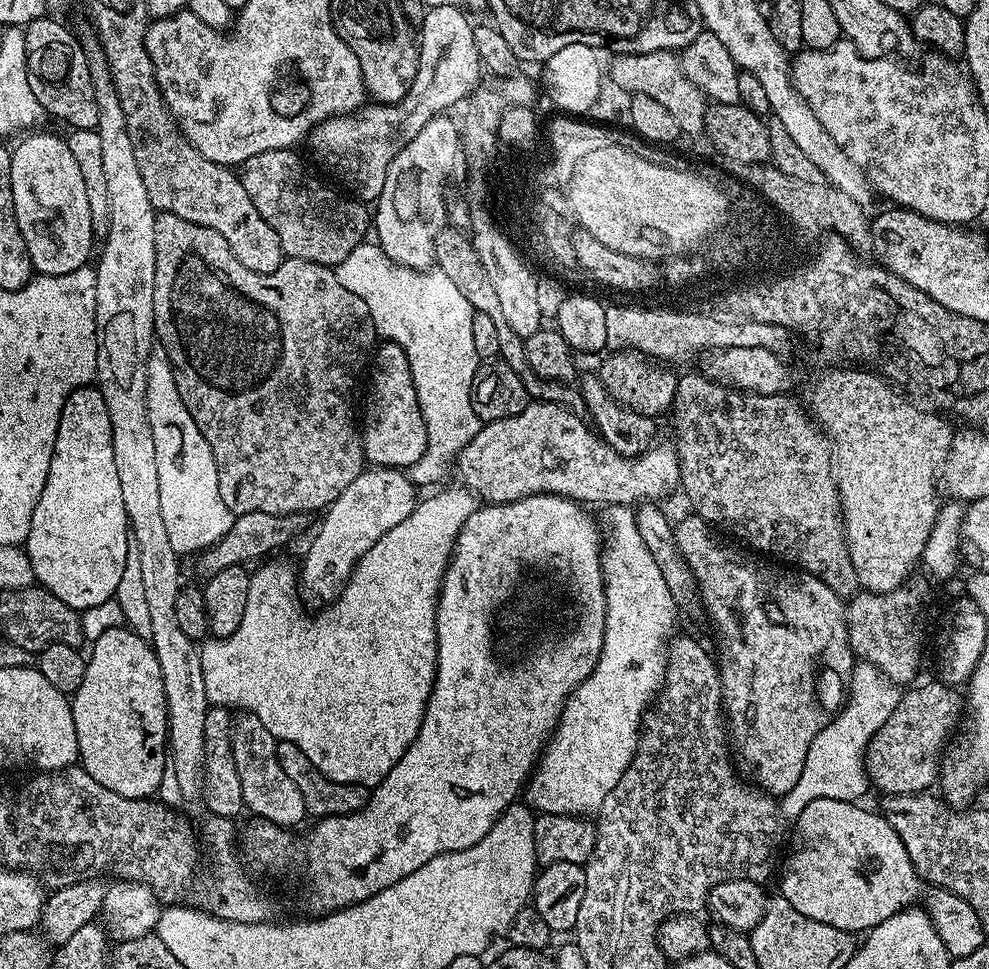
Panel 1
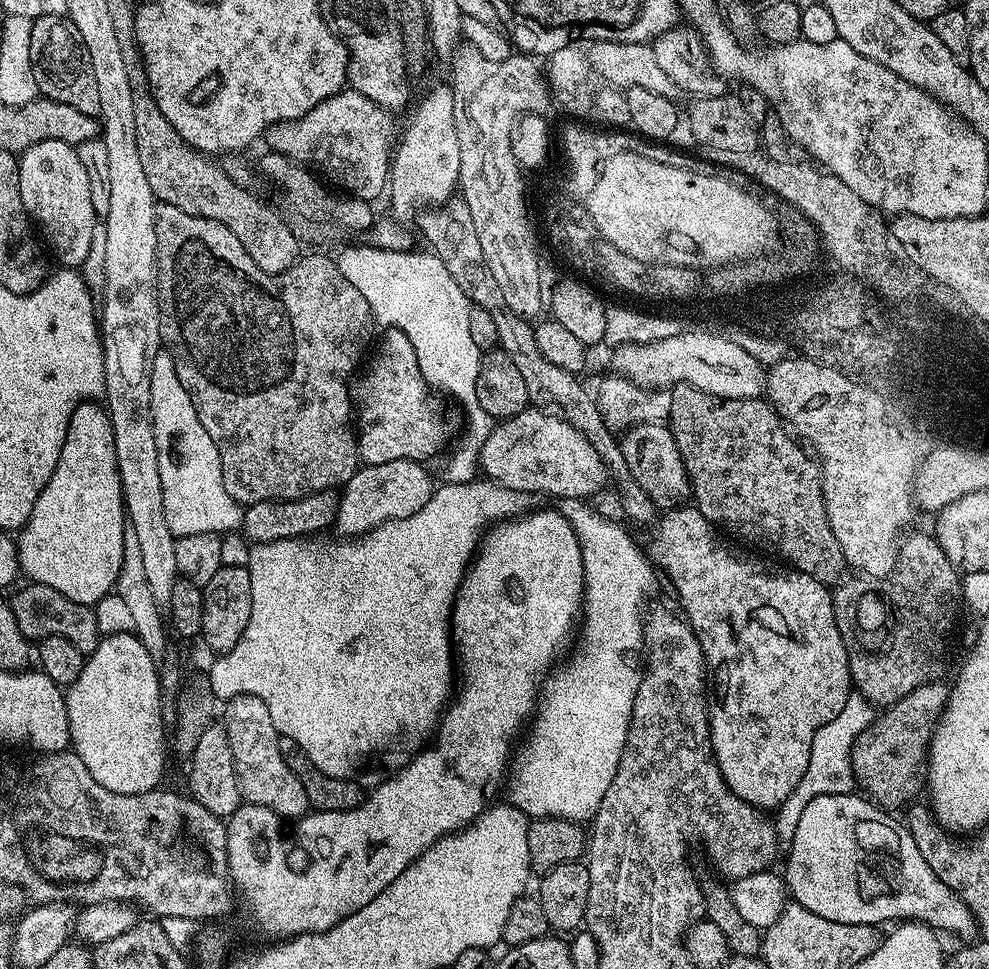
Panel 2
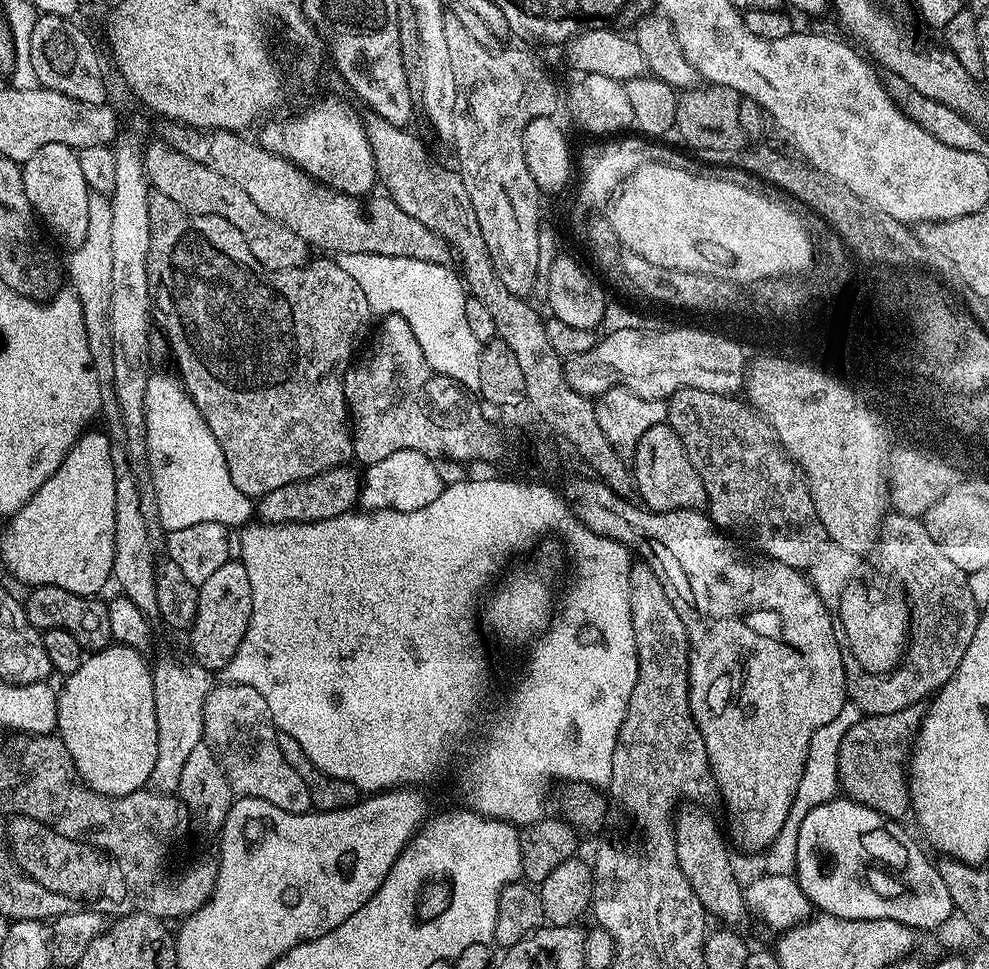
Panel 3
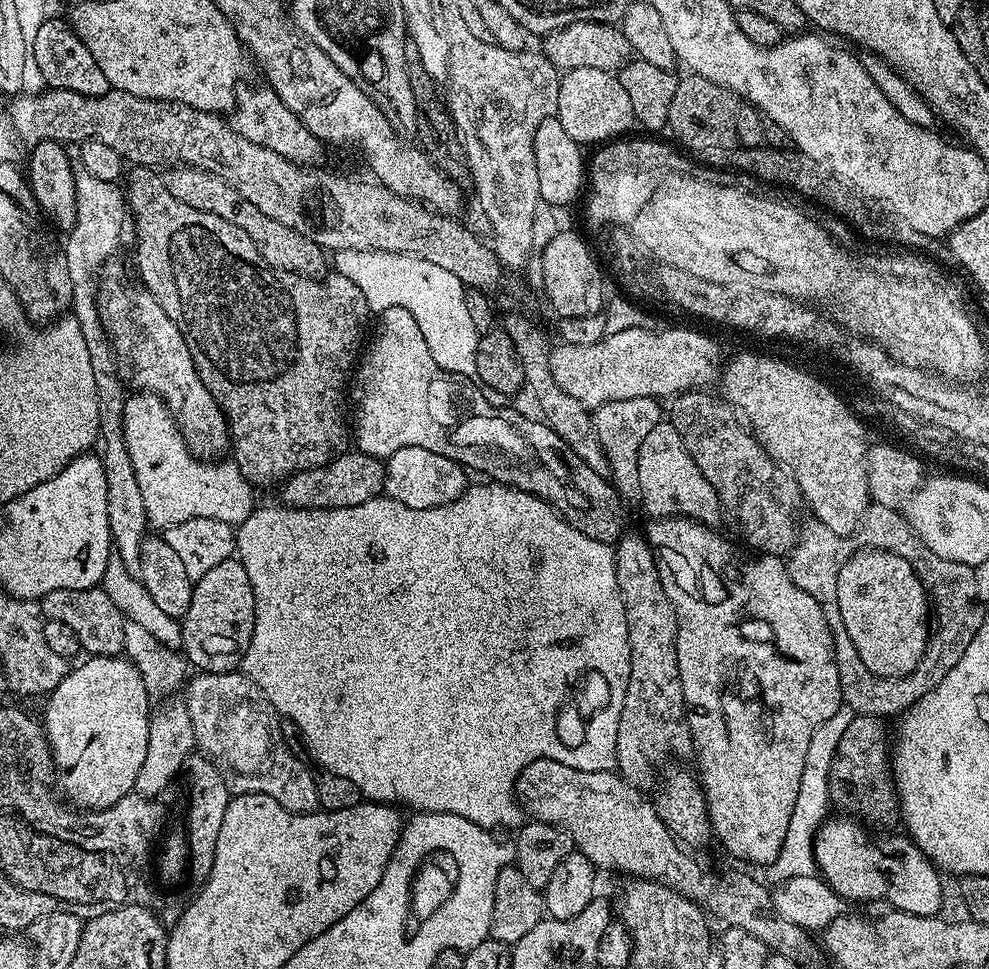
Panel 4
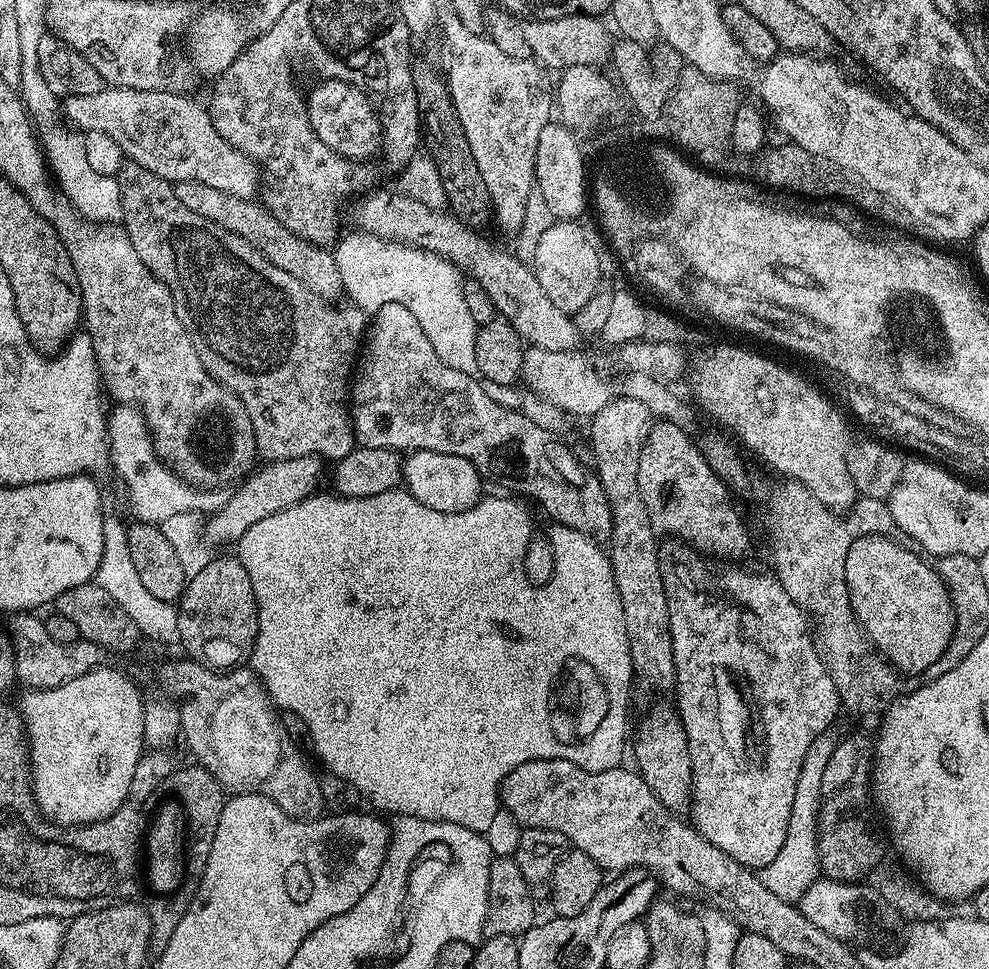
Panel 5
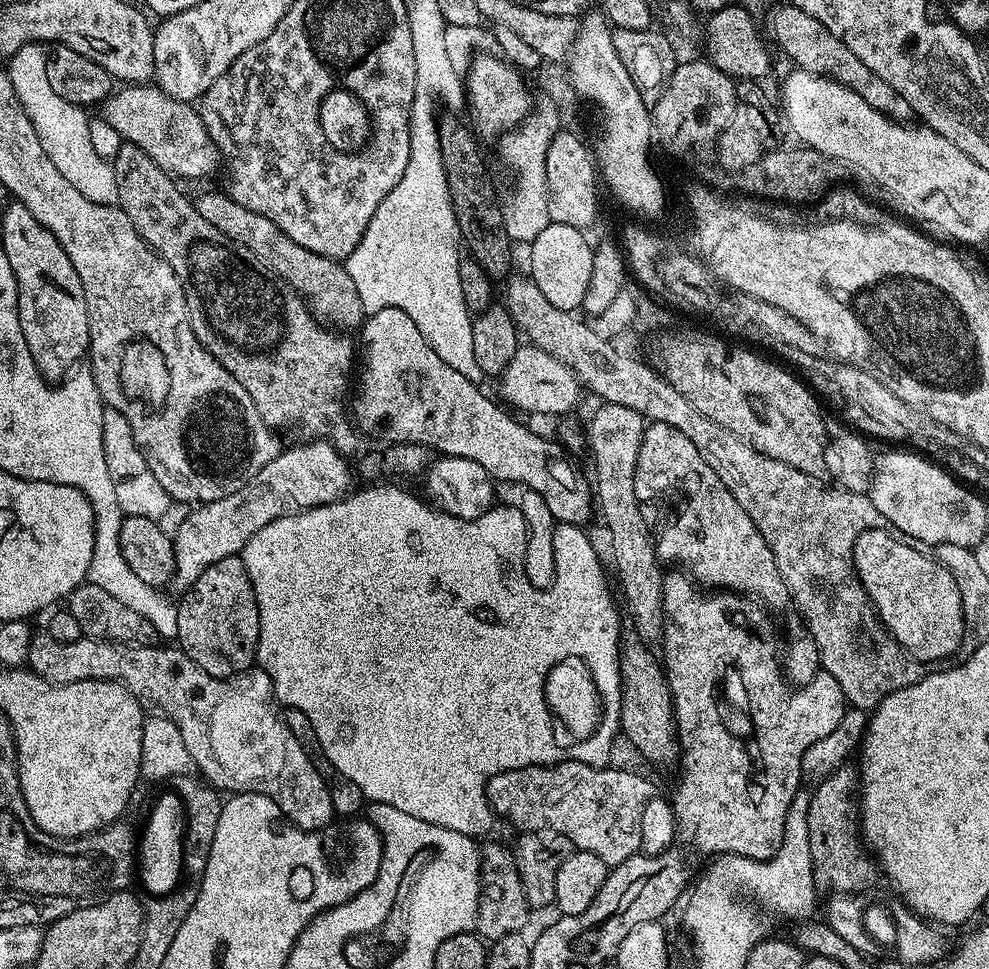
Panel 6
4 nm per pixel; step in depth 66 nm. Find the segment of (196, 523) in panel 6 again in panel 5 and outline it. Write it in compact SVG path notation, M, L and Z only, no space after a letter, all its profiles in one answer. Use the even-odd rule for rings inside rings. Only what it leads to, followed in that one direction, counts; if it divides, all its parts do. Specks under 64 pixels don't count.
M303 456L297 460L275 460L265 463L264 469L253 471L235 489L233 496L225 499L222 508L215 509L207 517L206 535L209 541L232 540L239 542L242 534L254 526L254 522L262 522L262 518L270 518L270 514L278 514L278 510L286 510L307 496L317 491L316 483L320 480L321 457Z

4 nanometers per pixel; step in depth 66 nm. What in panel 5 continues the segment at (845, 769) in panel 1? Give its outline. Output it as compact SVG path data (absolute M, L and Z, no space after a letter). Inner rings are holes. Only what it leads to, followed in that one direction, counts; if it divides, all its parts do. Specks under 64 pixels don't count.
M827 731L818 738L814 738L814 742L810 742L810 746L806 750L806 758L802 758L802 774L798 774L798 790L794 790L794 807L790 810L790 826L786 834L786 842L782 846L782 850L778 850L778 858L774 858L774 862L770 862L770 866L759 869L758 872L767 888L774 890L774 894L778 894L778 898L789 902L799 901L800 895L821 875L818 846L816 845L816 819L820 813L822 774L826 771L826 762L830 762L830 754L834 754L834 746L837 741L837 737L832 735L831 731Z

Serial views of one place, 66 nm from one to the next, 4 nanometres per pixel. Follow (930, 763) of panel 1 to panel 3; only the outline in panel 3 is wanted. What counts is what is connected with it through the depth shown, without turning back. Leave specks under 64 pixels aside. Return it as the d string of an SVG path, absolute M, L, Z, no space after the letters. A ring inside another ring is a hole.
M919 703L894 714L861 715L860 720L846 730L842 746L838 746L838 778L840 792L845 797L885 817L909 815L908 761L925 711L925 705Z

